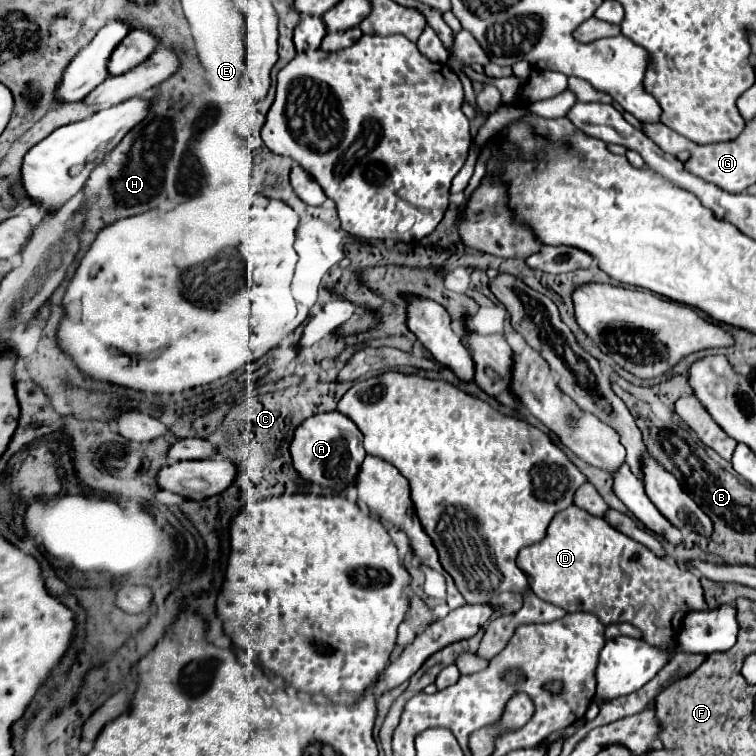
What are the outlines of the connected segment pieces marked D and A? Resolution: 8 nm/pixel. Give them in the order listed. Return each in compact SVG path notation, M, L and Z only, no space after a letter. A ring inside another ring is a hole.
M570 505L568 509L554 515L550 527L546 529L546 537L536 545L530 545L520 551L518 567L528 577L530 589L540 599L572 611L590 611L594 613L604 625L610 623L630 623L642 631L642 641L662 647L668 651L674 647L674 619L682 619L688 611L702 611L706 609L704 591L700 587L700 579L694 577L690 571L680 569L674 563L660 559L658 555L650 553L648 547L636 543L634 539L626 537L618 529L610 527L602 517L592 517L584 509Z
M330 411L306 419L296 429L294 439L290 443L290 455L292 455L294 469L302 479L340 493L348 485L354 485L358 467L362 465L366 451L362 447L360 429L346 415L338 411Z

